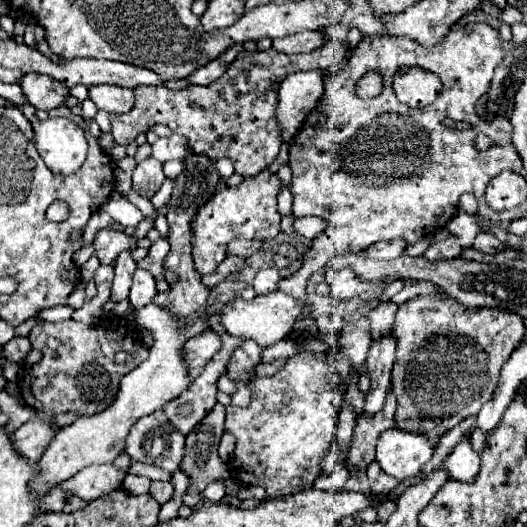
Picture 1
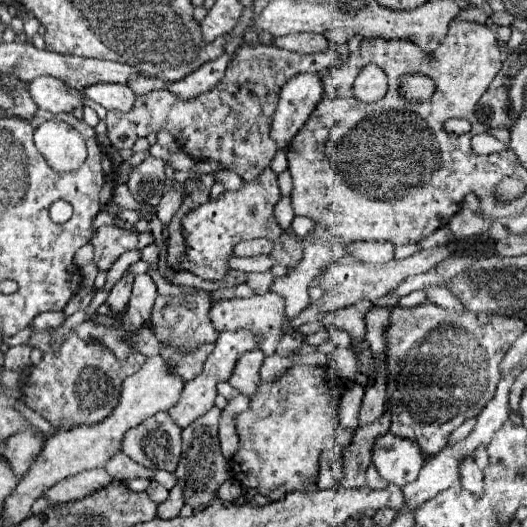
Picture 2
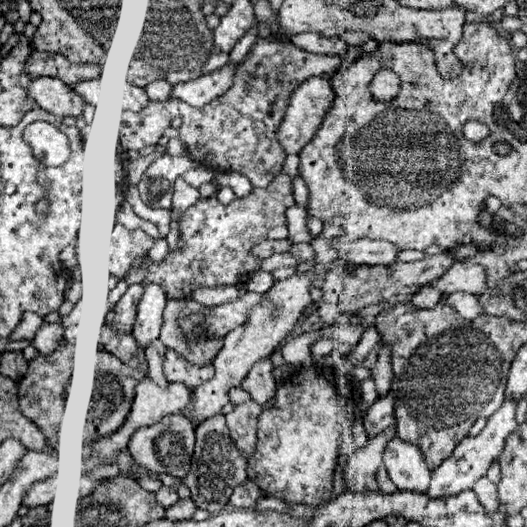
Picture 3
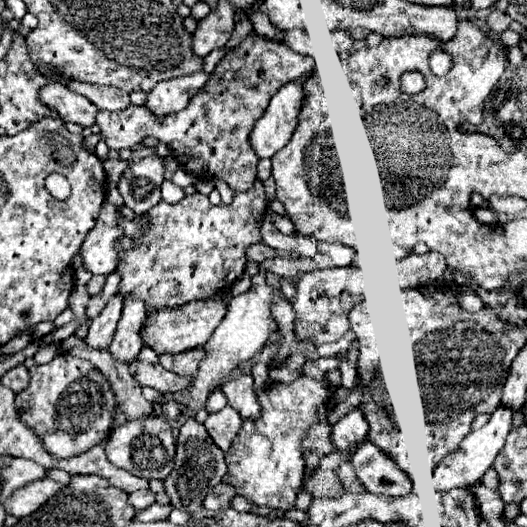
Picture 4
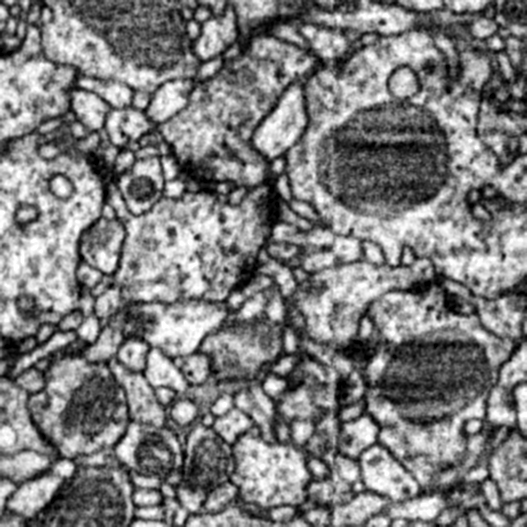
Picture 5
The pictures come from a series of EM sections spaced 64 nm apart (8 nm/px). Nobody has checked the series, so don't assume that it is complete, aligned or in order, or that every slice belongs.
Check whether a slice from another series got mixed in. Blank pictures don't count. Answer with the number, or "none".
none

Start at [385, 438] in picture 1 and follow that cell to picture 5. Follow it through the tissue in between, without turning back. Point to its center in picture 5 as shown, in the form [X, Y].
[382, 474]

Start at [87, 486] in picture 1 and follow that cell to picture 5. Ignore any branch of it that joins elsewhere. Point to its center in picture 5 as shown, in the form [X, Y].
[29, 499]

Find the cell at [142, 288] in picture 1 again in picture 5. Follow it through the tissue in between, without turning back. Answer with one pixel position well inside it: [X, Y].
[133, 353]

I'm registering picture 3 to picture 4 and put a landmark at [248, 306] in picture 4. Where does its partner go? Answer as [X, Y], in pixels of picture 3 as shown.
[266, 303]

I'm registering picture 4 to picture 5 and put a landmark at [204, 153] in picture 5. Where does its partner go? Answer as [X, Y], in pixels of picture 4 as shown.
[200, 154]

